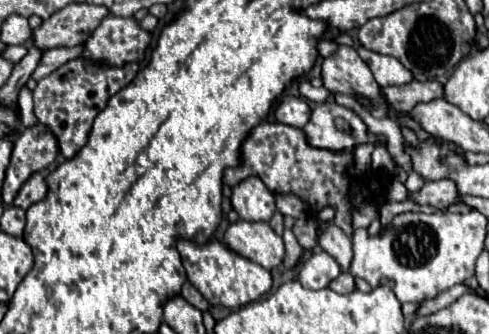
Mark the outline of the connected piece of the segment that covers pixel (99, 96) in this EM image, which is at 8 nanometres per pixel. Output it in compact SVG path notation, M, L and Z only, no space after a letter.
M72 59L38 81L34 89L34 115L52 131L64 159L72 159L88 143L94 117L106 107L112 95L134 81L138 71L138 63L124 65L124 69L100 69L100 65L80 65L80 61Z

